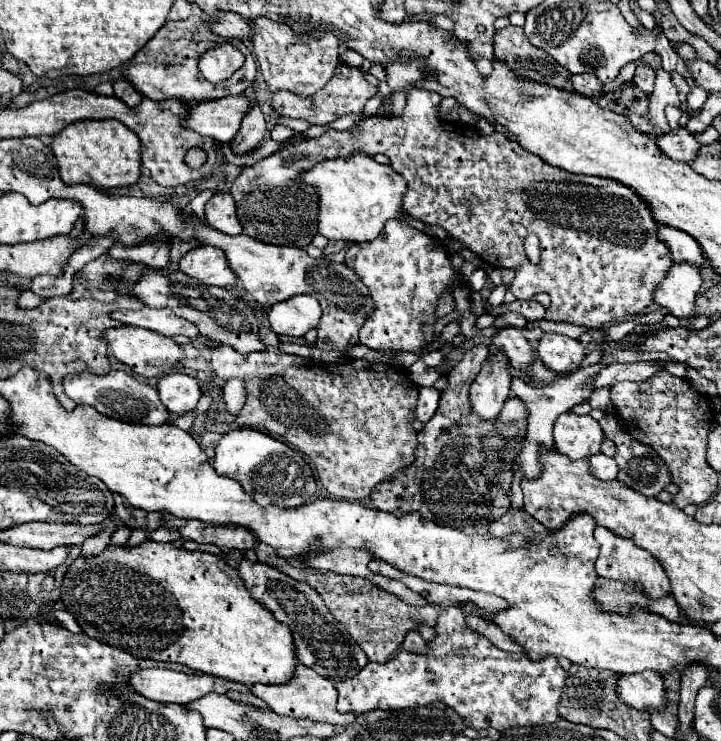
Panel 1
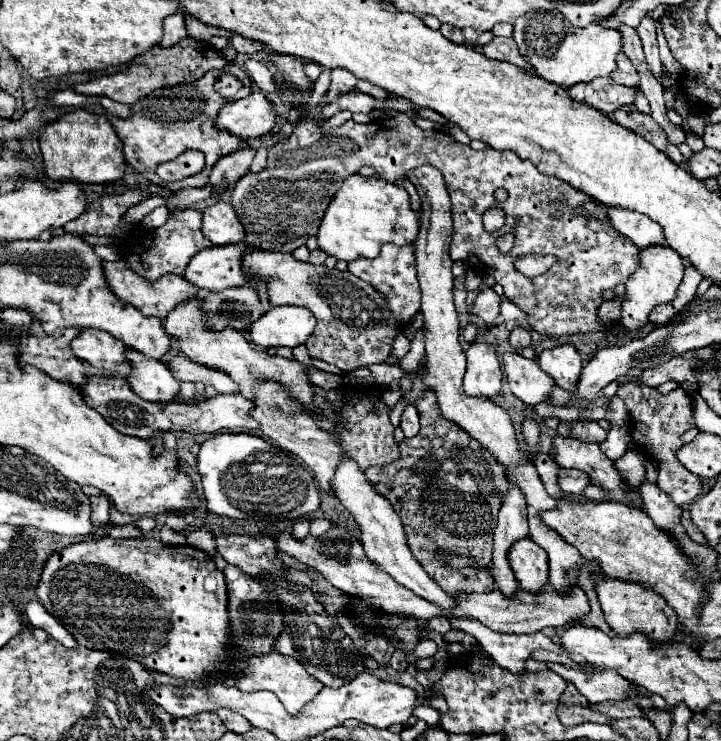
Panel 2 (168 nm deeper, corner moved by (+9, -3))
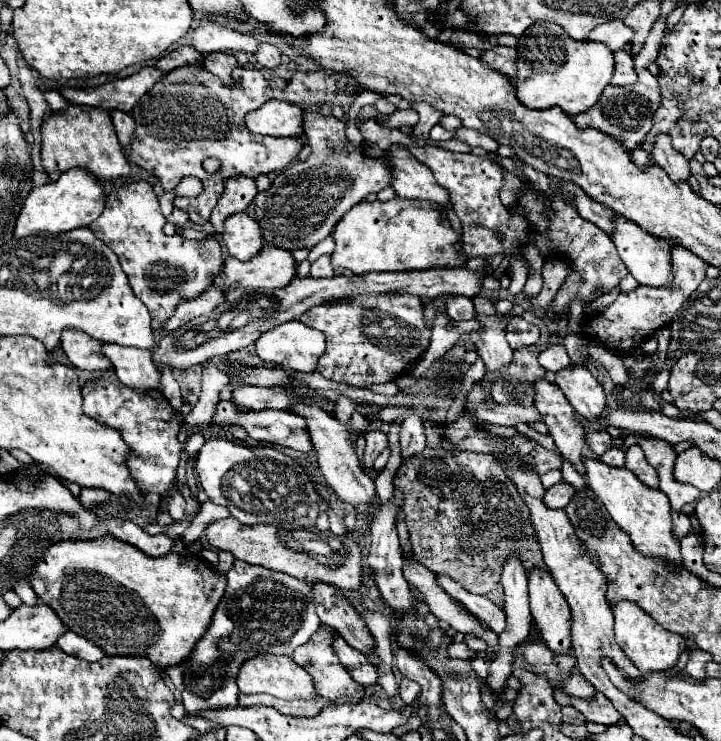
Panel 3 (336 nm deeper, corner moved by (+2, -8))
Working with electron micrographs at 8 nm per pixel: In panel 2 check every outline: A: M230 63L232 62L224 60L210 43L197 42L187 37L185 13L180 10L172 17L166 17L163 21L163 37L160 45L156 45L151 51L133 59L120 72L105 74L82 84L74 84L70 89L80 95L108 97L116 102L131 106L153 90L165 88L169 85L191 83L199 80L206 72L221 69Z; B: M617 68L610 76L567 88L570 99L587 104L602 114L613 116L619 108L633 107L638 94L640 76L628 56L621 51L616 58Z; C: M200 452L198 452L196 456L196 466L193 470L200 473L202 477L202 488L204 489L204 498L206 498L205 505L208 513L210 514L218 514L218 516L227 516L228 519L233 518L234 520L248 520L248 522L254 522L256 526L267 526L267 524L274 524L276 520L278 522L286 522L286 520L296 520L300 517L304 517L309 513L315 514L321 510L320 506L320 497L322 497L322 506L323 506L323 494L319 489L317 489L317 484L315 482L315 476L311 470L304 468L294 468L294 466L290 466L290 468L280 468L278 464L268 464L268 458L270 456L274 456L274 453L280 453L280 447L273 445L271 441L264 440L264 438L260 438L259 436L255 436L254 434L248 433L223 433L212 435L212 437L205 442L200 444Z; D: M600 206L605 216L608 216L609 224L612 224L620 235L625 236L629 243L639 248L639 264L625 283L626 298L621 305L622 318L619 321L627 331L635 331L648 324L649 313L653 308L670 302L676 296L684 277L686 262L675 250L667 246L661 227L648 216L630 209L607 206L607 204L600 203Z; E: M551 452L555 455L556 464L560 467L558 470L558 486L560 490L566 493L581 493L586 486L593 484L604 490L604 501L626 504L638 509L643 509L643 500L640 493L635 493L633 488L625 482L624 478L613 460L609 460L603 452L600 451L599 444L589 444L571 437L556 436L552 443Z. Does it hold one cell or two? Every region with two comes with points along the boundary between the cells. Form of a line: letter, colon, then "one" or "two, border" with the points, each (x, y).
A: two, border (186, 37), (183, 37), (174, 46), (168, 48), (160, 45)
B: two, border (609, 76), (618, 83), (627, 86), (636, 85)
C: one
D: two, border (666, 245), (663, 243), (652, 243), (646, 247), (639, 248)
E: two, border (560, 468), (579, 469), (587, 476), (590, 483)

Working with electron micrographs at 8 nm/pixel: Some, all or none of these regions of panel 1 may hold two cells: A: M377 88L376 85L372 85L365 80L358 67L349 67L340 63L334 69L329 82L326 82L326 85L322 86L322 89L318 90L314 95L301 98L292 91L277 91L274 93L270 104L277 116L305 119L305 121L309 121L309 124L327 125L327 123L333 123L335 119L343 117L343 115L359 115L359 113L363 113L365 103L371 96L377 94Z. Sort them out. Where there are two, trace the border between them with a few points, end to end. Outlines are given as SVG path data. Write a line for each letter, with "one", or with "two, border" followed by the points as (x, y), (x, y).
A: one

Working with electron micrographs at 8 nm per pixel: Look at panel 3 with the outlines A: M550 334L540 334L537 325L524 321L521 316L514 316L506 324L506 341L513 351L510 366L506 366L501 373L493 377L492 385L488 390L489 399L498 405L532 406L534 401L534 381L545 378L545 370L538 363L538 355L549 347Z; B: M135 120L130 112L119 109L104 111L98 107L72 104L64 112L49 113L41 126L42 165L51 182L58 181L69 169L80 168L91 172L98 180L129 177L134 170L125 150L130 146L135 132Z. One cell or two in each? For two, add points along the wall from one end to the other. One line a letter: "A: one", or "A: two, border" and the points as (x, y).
A: two, border (541, 335), (533, 346), (519, 347), (513, 351)
B: two, border (110, 112), (109, 115), (118, 142), (125, 149)

